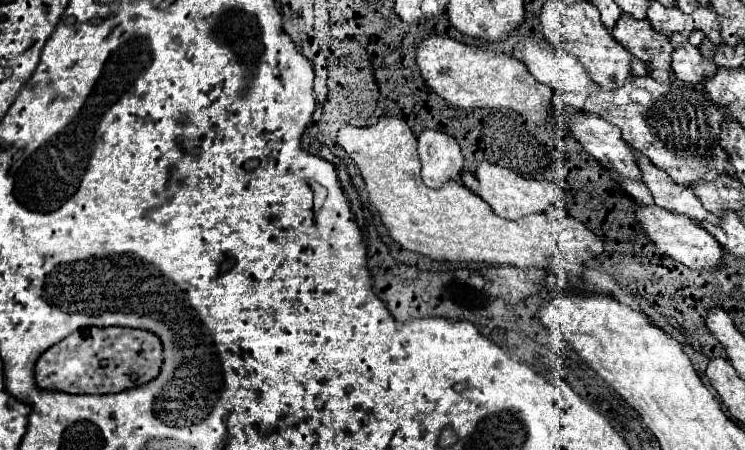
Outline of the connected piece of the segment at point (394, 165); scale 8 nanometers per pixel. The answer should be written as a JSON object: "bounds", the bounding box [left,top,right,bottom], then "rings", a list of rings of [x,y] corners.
{"bounds":[338,117,602,287],"rings":[[[384,117],[370,127],[352,127],[346,125],[338,131],[338,145],[350,155],[356,163],[364,183],[370,203],[382,217],[384,227],[390,237],[398,241],[404,249],[416,251],[430,259],[446,259],[446,261],[482,261],[482,263],[500,263],[500,265],[516,265],[516,267],[544,267],[552,273],[560,275],[560,281],[570,287],[580,285],[580,273],[584,263],[602,253],[602,241],[586,229],[586,225],[574,217],[566,217],[562,221],[548,219],[546,213],[532,213],[522,219],[510,221],[498,217],[476,193],[472,193],[466,185],[454,181],[446,183],[440,189],[430,189],[424,185],[420,177],[420,159],[416,153],[416,137],[412,135],[408,123],[398,117]]]}

